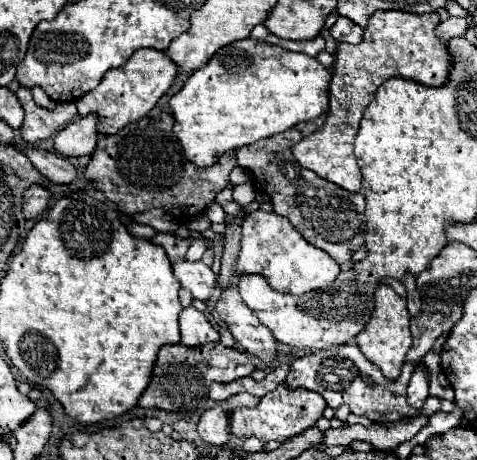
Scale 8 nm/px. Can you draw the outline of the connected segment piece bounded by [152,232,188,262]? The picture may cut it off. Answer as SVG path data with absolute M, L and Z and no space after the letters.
M162 232L156 234L152 240L166 250L166 254L168 254L168 258L172 262L174 260L184 260L186 250L188 250L188 242L186 240L178 240L174 234L162 234Z

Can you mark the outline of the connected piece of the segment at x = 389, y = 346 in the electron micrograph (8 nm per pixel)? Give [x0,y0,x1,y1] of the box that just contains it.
[354,284,412,380]

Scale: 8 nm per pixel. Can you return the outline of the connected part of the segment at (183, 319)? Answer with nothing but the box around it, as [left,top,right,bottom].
[180,306,220,348]

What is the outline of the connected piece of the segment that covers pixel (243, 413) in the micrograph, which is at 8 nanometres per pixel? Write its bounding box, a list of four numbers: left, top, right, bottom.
[230,384,326,442]

